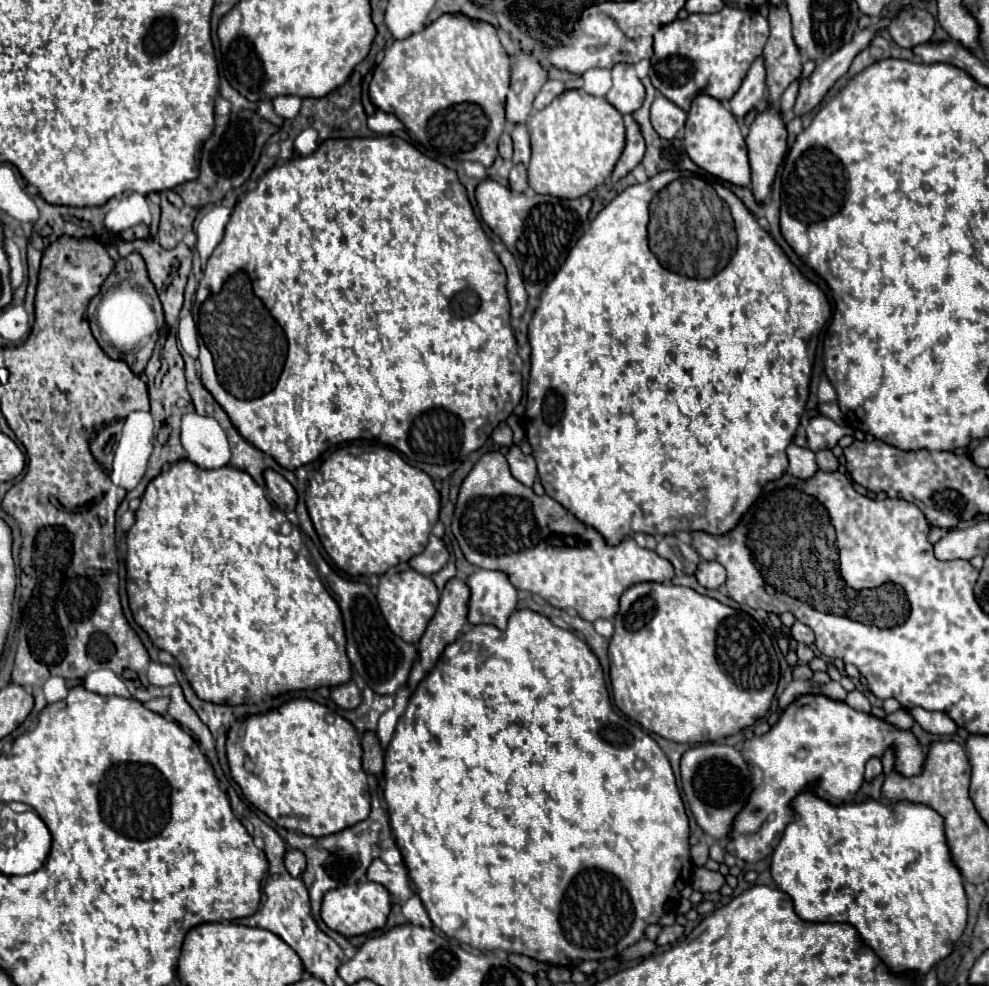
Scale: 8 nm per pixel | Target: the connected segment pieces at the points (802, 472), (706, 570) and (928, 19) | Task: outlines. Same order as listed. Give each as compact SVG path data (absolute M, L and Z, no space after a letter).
M791 444L787 448L789 456L789 474L795 478L811 478L817 472L815 454L809 448L799 448L797 444Z
M701 560L695 572L695 578L705 588L719 588L725 584L725 568L719 562Z
M907 8L891 20L887 30L899 46L913 48L917 44L929 42L929 38L933 36L933 26L935 26L935 20L927 10Z

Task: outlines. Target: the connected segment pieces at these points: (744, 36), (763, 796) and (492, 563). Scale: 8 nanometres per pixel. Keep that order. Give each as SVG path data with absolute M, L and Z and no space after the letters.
M725 6L721 12L715 14L689 14L689 18L675 20L655 34L653 44L655 54L651 58L651 70L649 70L651 84L685 112L689 112L689 106L693 104L693 98L697 94L709 94L719 102L727 102L737 92L737 86L741 86L745 70L749 70L749 66L761 56L767 36L769 36L769 24L757 10L737 10Z
M823 694L799 696L767 734L745 740L743 758L753 774L753 792L735 818L727 850L745 862L763 860L777 848L785 826L793 820L793 798L805 786L813 784L825 802L853 802L863 784L867 760L883 758L885 750L893 750L893 770L901 776L911 778L921 774L925 750L911 730L899 730L873 714L859 712Z
M487 452L473 466L463 480L455 514L451 520L451 532L459 542L459 548L467 562L507 574L517 590L527 590L545 598L551 606L561 610L573 610L583 620L595 622L597 618L611 620L619 610L621 594L639 582L669 582L673 578L673 566L669 560L659 558L657 552L637 546L633 538L625 538L619 546L607 546L603 536L591 526L579 522L559 502L549 496L535 496L531 488L513 478L507 458L501 452Z

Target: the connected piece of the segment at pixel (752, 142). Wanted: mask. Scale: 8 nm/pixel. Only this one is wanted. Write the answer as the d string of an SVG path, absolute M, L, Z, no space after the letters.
M767 106L765 110L761 110L757 114L745 142L747 142L747 148L749 148L749 164L751 164L751 180L753 180L751 190L753 190L757 204L763 204L765 198L769 196L769 192L771 192L771 184L775 180L777 168L783 162L783 156L785 156L785 150L787 150L787 130L785 130L783 120L781 120L775 106Z

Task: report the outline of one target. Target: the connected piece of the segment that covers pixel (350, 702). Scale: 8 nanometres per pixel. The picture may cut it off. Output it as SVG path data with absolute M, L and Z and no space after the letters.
M351 680L349 684L333 688L331 690L331 700L343 710L355 710L361 704L361 694L359 694L359 688L355 686L355 682Z

